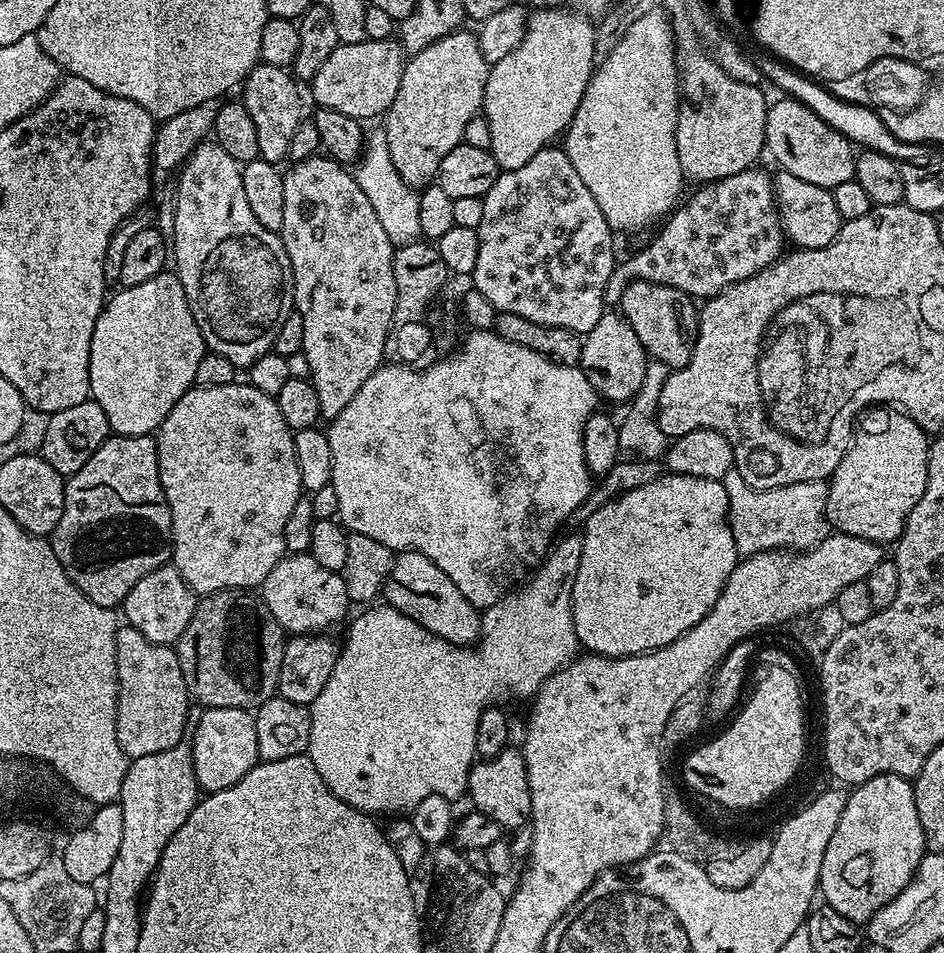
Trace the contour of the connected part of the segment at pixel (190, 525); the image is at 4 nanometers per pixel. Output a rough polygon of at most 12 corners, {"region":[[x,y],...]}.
{"region":[[253,384],[193,386],[154,433],[171,565],[259,589],[302,498]]}

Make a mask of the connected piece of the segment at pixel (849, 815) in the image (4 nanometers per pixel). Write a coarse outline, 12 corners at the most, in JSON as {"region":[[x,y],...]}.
{"region":[[913,781],[848,792],[819,895],[858,926],[924,855]]}

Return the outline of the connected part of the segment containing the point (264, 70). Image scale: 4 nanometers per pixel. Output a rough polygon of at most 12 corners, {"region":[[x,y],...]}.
{"region":[[260,62],[242,85],[259,159],[288,160],[306,119],[288,68]]}

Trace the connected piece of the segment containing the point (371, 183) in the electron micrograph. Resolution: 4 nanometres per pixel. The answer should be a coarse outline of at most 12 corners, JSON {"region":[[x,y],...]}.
{"region":[[383,130],[367,133],[354,175],[393,245],[421,239],[420,192]]}

